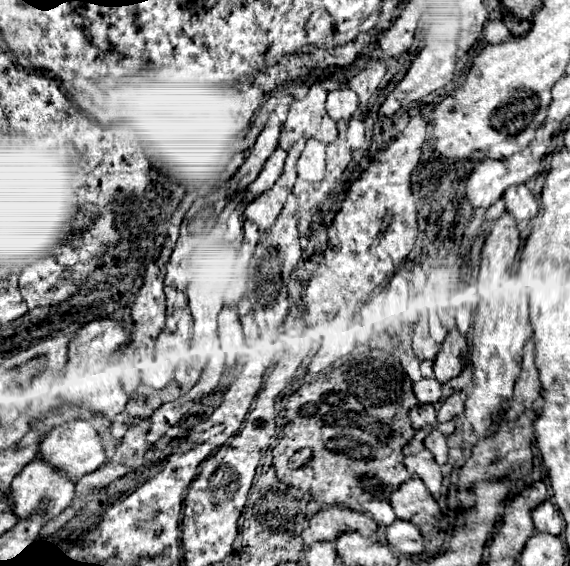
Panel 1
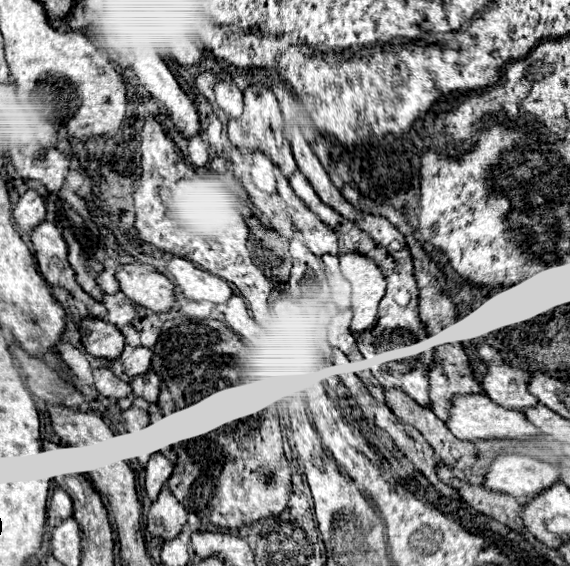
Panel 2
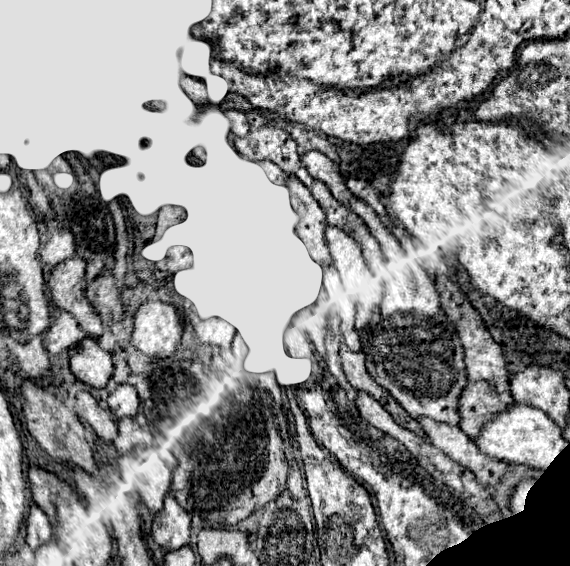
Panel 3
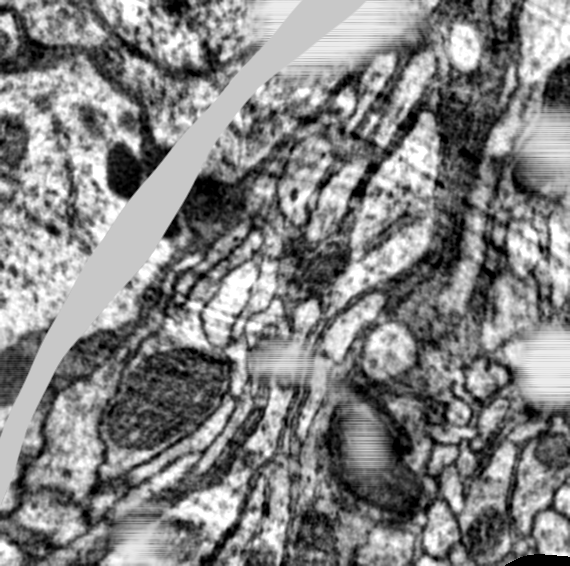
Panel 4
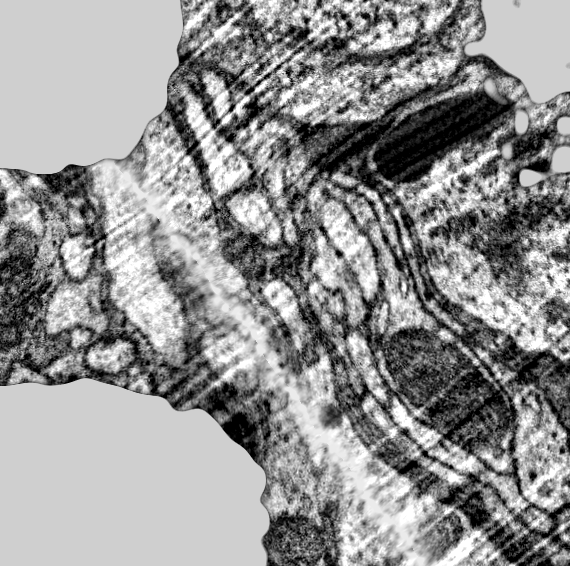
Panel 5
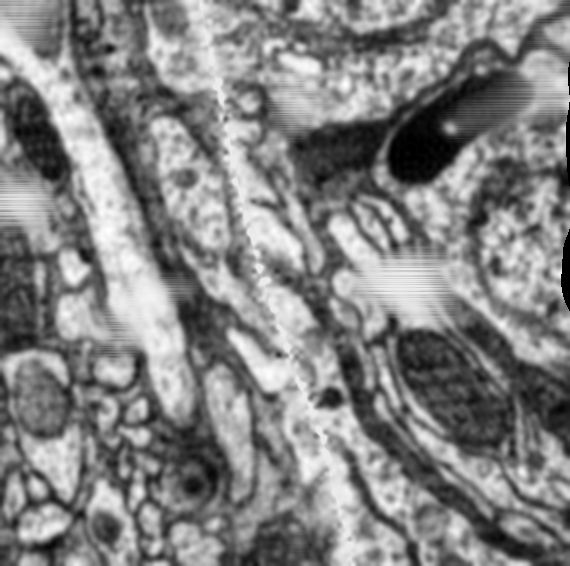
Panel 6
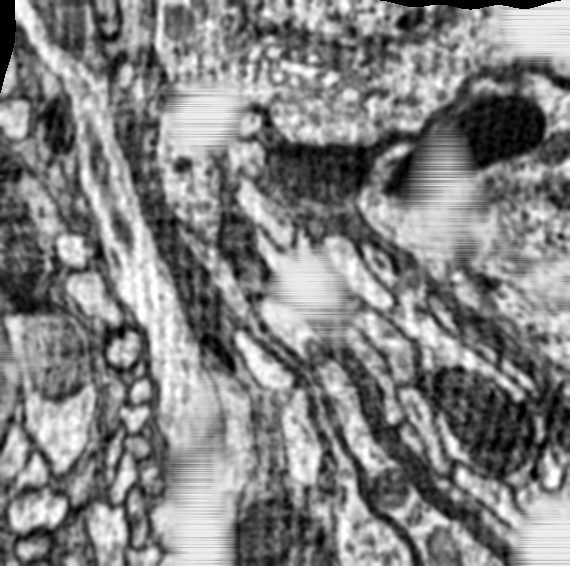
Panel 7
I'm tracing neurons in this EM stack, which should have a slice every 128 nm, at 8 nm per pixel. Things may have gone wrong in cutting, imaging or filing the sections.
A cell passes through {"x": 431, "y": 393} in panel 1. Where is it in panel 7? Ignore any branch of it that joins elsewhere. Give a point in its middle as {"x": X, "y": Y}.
{"x": 141, "y": 392}

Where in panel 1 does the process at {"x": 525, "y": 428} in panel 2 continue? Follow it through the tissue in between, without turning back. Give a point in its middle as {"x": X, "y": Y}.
{"x": 102, "y": 391}

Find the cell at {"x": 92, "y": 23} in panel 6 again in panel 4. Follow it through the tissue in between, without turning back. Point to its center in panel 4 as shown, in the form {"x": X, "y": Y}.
{"x": 501, "y": 8}

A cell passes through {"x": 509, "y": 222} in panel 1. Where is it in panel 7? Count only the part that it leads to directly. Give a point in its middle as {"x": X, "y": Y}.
{"x": 88, "y": 289}

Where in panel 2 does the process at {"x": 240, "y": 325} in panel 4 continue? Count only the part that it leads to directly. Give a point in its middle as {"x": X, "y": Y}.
{"x": 320, "y": 239}

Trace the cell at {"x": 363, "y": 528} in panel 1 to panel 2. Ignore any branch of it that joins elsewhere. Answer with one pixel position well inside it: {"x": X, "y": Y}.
{"x": 232, "y": 550}

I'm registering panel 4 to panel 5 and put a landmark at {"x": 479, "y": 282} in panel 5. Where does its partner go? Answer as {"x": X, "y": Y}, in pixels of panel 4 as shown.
{"x": 58, "y": 268}

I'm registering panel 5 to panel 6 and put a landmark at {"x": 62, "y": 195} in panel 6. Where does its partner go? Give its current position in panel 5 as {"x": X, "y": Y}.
{"x": 76, "y": 195}

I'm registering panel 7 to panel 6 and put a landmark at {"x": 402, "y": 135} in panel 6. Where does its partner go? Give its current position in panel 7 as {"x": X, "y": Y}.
{"x": 398, "y": 167}

